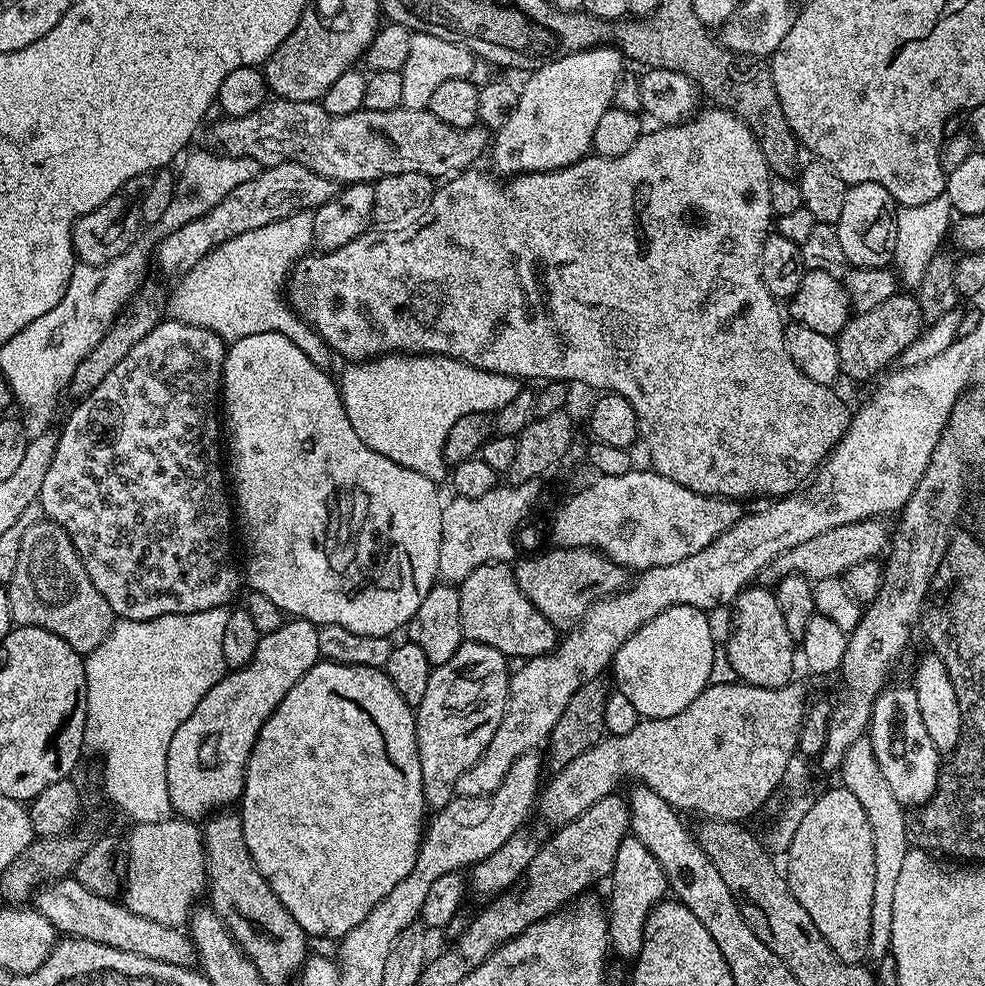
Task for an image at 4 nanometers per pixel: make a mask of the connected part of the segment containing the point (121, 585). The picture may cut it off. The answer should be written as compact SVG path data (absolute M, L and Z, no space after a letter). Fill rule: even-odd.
M171 318L161 319L160 323L146 334L130 350L89 396L83 397L80 404L68 416L64 429L56 436L54 462L50 462L50 470L46 470L46 479L42 481L42 490L38 508L47 519L54 521L70 533L70 542L74 542L74 550L82 558L82 566L86 566L86 574L90 574L90 582L110 602L113 613L122 620L153 620L159 616L170 614L190 614L205 612L211 608L223 608L231 605L240 584L242 588L242 572L239 567L232 568L232 528L234 532L234 508L230 496L224 493L226 488L226 472L220 469L222 464L222 424L218 419L218 397L222 392L224 374L225 341L219 334L208 328L199 328L183 324Z

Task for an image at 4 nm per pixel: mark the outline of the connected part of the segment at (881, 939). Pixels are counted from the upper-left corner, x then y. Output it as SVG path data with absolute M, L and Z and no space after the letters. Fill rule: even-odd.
M861 738L858 742L854 742L854 746L850 746L850 750L846 754L844 759L844 766L842 769L842 780L843 787L850 790L850 794L854 794L854 798L858 798L858 802L862 802L862 810L866 810L866 822L870 822L870 834L874 838L874 898L870 901L870 946L868 947L868 956L873 961L879 962L884 959L885 956L889 955L892 946L892 927L894 926L894 889L898 883L898 877L902 871L902 862L906 858L906 854L910 850L908 843L908 821L906 819L906 809L903 804L898 802L898 798L894 798L894 793L890 790L890 785L886 783L886 778L882 774L882 766L878 766L878 758L874 756L874 750L872 749L872 741L867 738Z

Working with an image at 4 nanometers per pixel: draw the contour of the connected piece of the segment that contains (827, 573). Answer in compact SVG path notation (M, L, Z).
M873 518L846 526L834 526L834 530L826 530L826 534L818 534L818 538L810 538L810 542L802 542L802 546L794 546L794 550L774 558L774 562L770 562L764 569L763 579L777 582L784 576L799 574L815 582L822 578L843 577L850 566L858 566L858 562L879 557L879 552L881 555L889 547L890 528L884 522L883 519Z

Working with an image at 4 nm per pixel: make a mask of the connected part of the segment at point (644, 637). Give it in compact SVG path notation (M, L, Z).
M670 606L670 610L662 610L662 614L650 618L646 626L626 638L624 645L616 651L616 657L610 665L615 691L630 698L640 717L649 720L670 718L670 714L686 710L686 706L690 706L690 702L694 702L694 698L698 698L698 694L702 694L702 690L708 687L713 679L712 667L716 664L716 640L712 637L712 624L708 621L708 616L709 613L702 608Z

